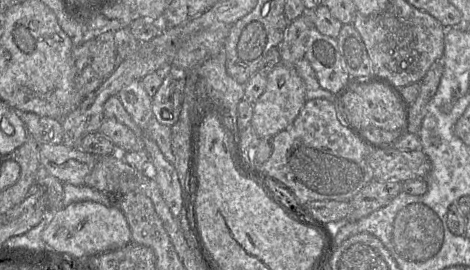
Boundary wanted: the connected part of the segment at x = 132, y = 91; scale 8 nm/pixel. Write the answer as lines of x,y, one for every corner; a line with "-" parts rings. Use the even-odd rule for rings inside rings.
135,80
123,87
117,94
133,121
144,130
152,119
152,98
146,93
141,80

